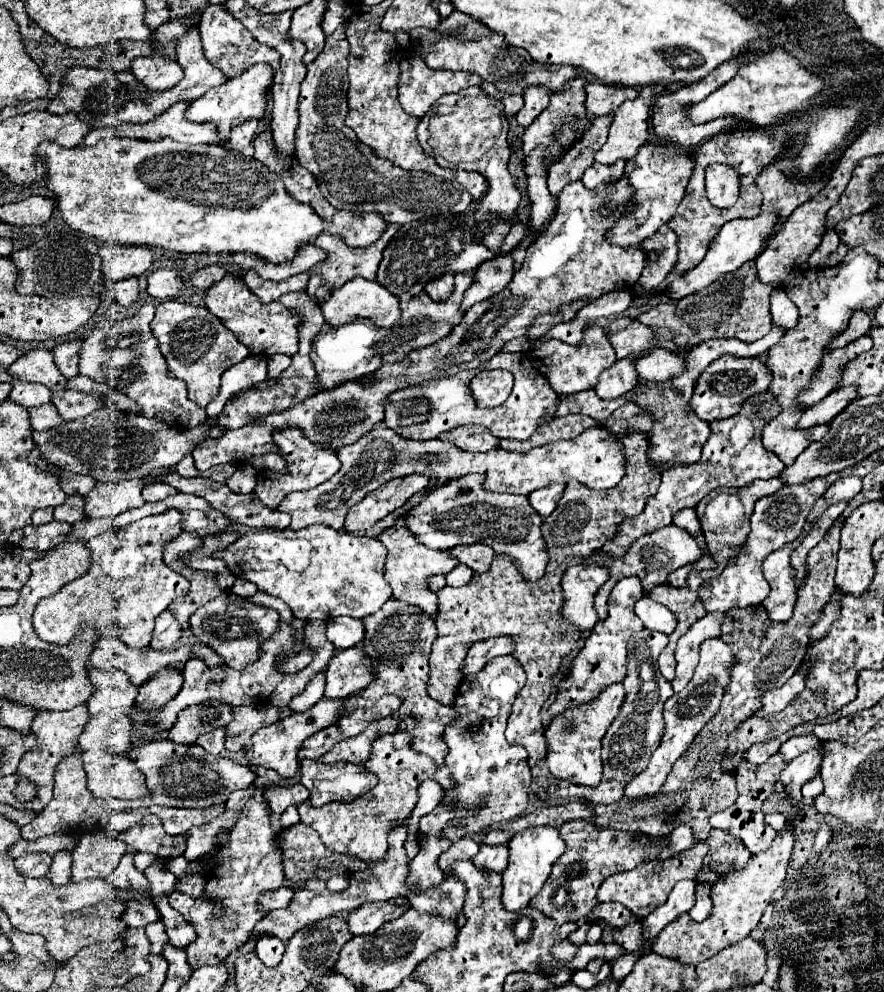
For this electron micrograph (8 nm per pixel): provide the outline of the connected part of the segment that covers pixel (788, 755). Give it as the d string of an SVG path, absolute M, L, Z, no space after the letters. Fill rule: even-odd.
M804 735L804 737L792 737L788 739L782 747L780 747L780 755L784 755L784 759L794 759L800 753L812 749L818 745L818 739L814 735Z

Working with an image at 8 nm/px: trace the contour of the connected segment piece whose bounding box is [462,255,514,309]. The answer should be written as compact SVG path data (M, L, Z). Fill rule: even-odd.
M500 255L496 259L482 263L476 269L474 285L464 293L462 309L470 309L474 303L500 293L512 281L512 275L514 275L514 267L510 255Z

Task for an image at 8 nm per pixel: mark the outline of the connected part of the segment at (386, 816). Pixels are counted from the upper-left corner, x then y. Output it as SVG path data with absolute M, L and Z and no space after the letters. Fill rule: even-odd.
M396 731L392 735L382 735L372 745L372 755L364 767L378 775L380 785L374 787L364 797L358 797L352 803L328 803L324 807L310 807L302 803L298 807L300 821L314 831L318 831L324 845L332 851L348 853L364 861L378 861L388 851L388 831L406 819L418 799L418 785L426 779L432 779L436 773L436 763L422 753L412 751L412 735L406 731Z

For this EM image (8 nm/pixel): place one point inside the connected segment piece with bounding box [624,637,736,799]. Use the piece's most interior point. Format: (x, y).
(685, 713)

